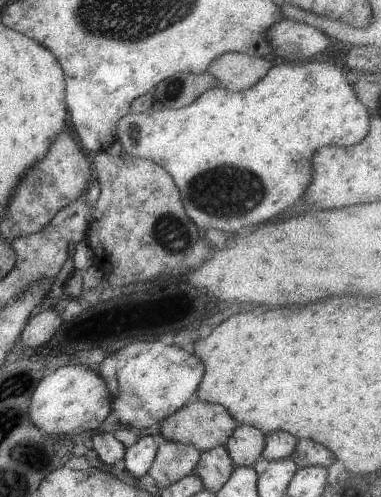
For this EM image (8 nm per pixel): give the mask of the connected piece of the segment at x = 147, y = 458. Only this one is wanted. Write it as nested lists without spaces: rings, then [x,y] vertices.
[[[139,436],[135,440],[135,444],[127,446],[123,459],[125,461],[125,470],[135,479],[143,476],[149,470],[149,466],[153,463],[155,450],[157,450],[157,437]]]

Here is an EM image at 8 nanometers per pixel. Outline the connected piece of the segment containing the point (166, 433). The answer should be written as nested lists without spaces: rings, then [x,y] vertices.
[[[193,398],[179,410],[167,416],[159,426],[159,435],[164,440],[173,440],[183,445],[192,445],[196,450],[205,451],[218,445],[224,445],[238,426],[226,409],[220,405],[213,405]]]

